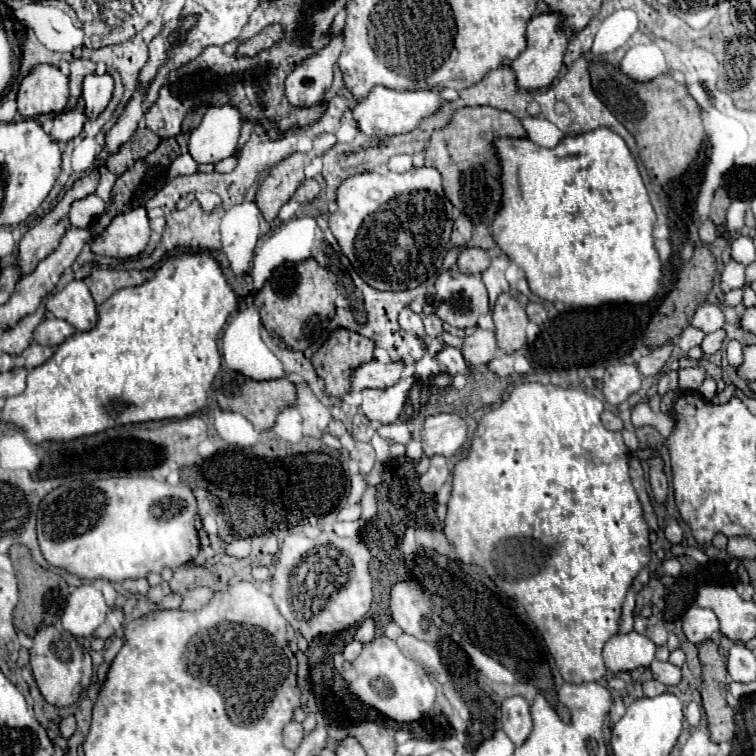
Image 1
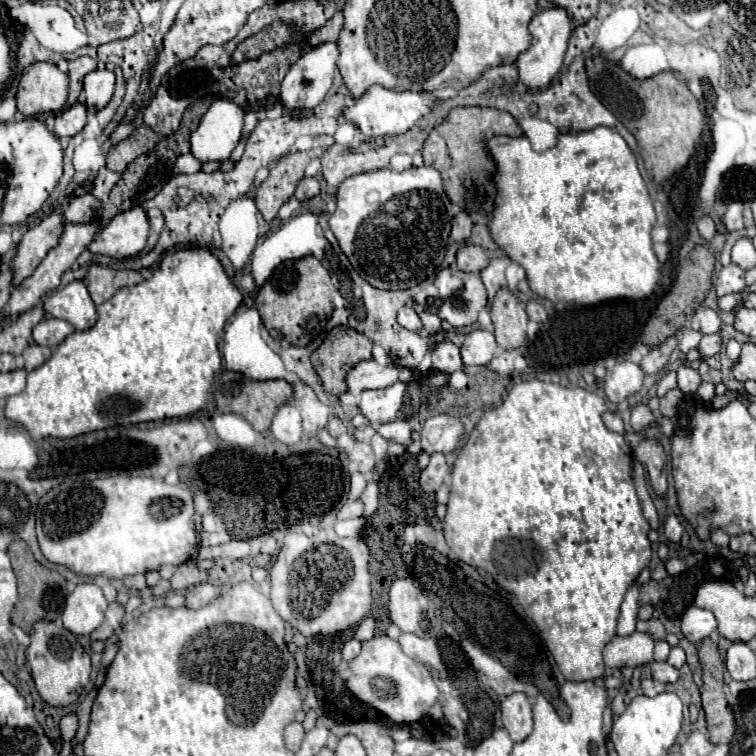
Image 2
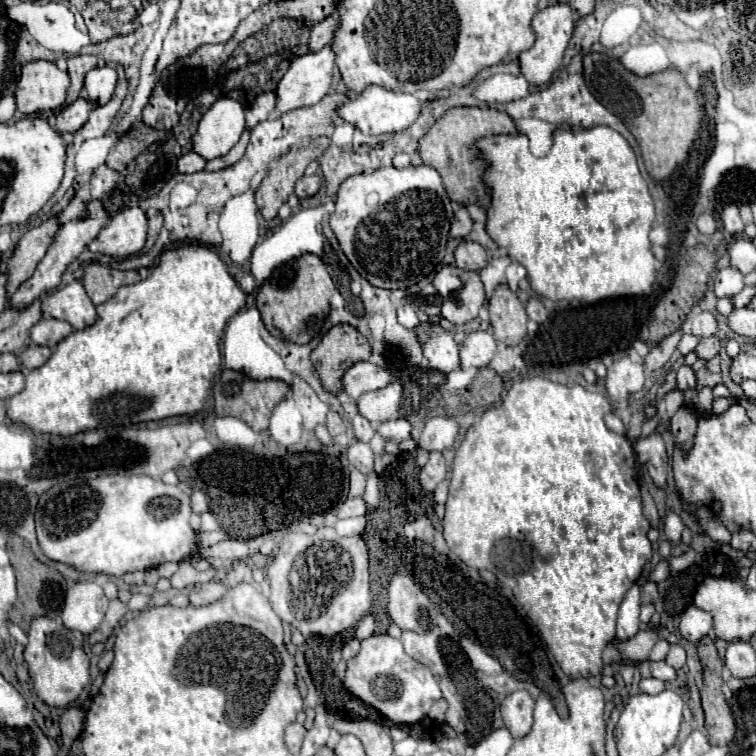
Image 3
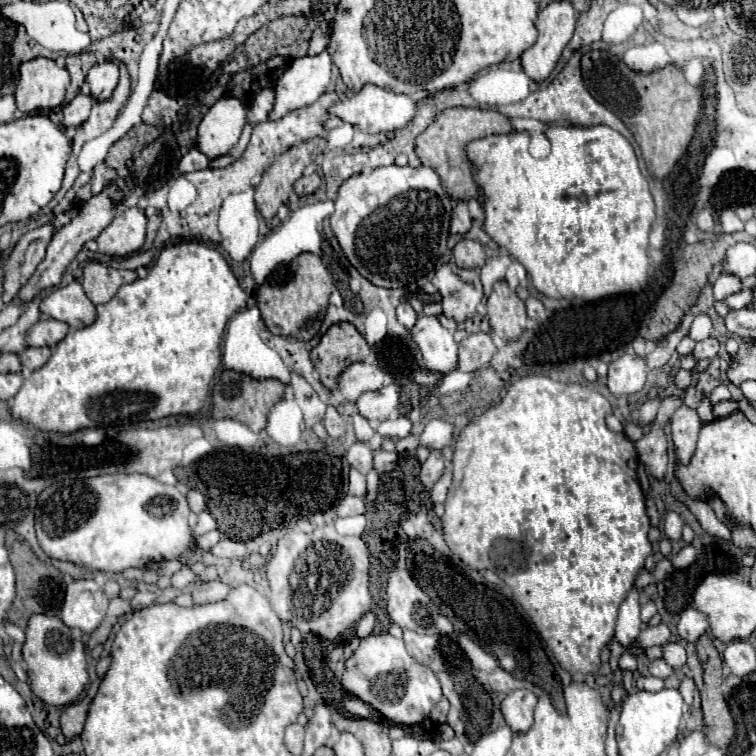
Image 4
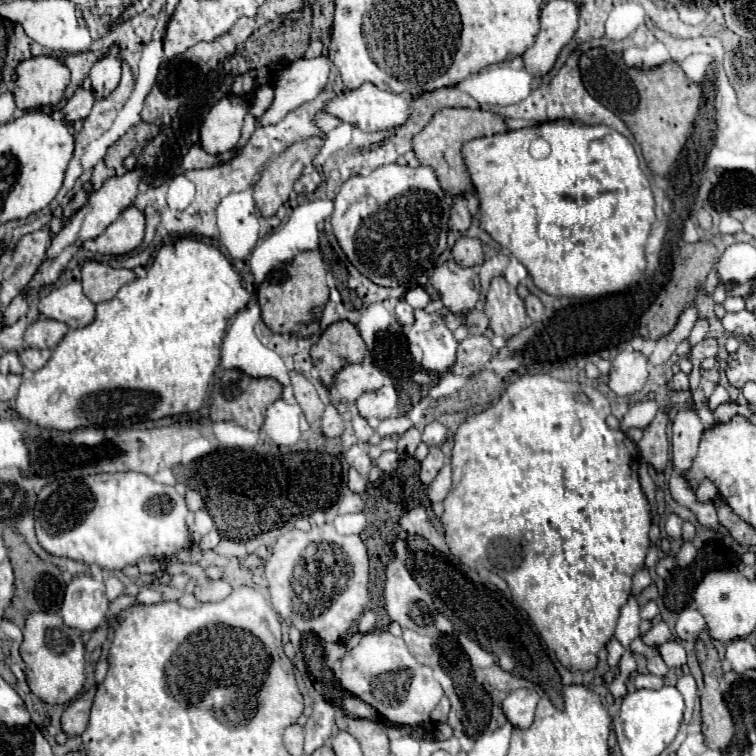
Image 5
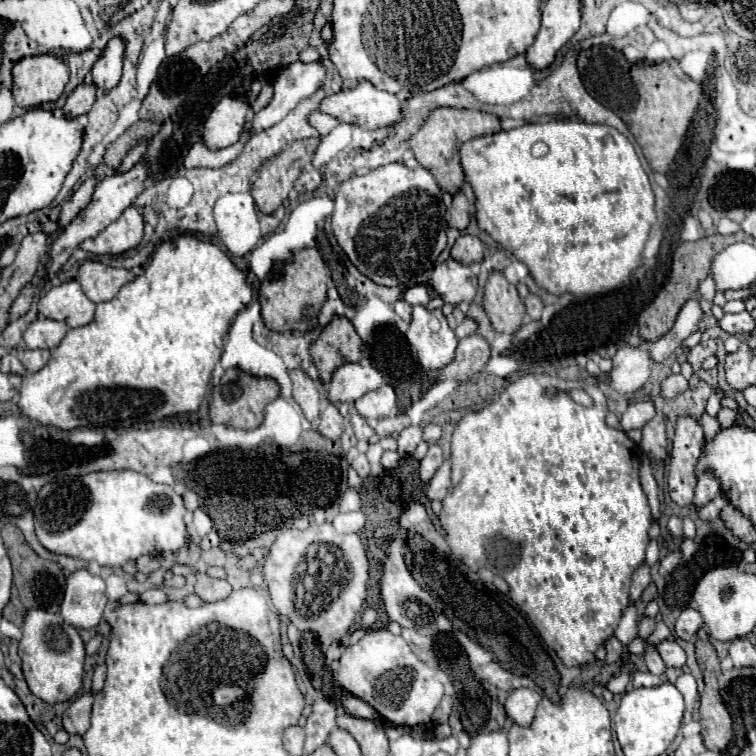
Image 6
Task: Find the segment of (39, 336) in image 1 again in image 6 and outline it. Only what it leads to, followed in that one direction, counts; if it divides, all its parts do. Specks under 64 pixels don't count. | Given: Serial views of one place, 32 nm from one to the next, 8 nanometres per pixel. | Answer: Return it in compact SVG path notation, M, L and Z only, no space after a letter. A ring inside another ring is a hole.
M36 318L24 332L24 346L30 350L36 348L56 348L56 344L60 344L60 340L66 336L68 332L68 324L58 322L58 320L50 320L50 318Z

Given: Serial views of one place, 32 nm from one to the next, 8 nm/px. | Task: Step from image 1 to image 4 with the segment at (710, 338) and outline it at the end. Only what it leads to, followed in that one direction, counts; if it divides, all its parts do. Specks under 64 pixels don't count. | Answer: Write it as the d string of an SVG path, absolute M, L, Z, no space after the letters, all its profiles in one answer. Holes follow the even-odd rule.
M706 338L702 342L696 344L696 348L692 350L692 356L694 360L702 360L702 358L716 358L718 354L718 340L716 338Z

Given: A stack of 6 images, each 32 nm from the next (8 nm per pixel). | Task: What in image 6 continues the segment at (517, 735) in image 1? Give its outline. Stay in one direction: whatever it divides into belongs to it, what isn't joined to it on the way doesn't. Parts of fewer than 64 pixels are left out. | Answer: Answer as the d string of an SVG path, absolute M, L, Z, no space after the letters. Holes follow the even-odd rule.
M518 688L510 694L506 700L506 712L512 716L512 720L520 726L528 726L534 718L536 706L542 700L542 696L532 688Z

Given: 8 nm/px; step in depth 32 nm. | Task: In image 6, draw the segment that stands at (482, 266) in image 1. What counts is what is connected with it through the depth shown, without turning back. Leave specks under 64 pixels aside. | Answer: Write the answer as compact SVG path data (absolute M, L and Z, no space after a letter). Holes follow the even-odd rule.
M460 234L456 244L452 246L452 258L460 260L462 264L480 262L484 256L484 244L480 238L470 234Z

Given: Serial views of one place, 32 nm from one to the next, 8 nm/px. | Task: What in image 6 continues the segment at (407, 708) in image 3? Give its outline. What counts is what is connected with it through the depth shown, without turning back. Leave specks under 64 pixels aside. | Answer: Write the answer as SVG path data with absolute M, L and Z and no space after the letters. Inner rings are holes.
M368 630L366 636L346 646L340 656L340 670L336 682L368 702L394 726L420 726L428 724L432 712L438 708L444 696L444 684L436 676L436 666L420 660L402 636L394 636L388 630Z

